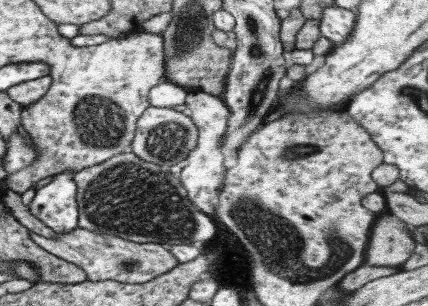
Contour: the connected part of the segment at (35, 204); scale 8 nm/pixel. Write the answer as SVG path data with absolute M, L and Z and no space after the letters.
M74 172L56 174L50 183L42 186L34 196L29 209L40 221L56 233L66 233L79 222L77 183Z

